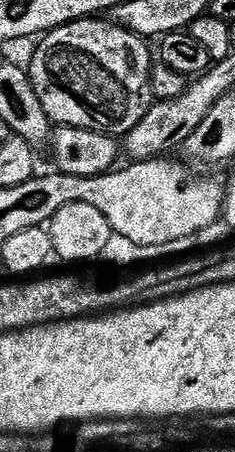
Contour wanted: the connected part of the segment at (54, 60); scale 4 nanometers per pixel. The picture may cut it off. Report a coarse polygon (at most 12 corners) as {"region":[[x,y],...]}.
{"region":[[100,16],[39,39],[30,73],[57,127],[129,134],[154,54]]}

